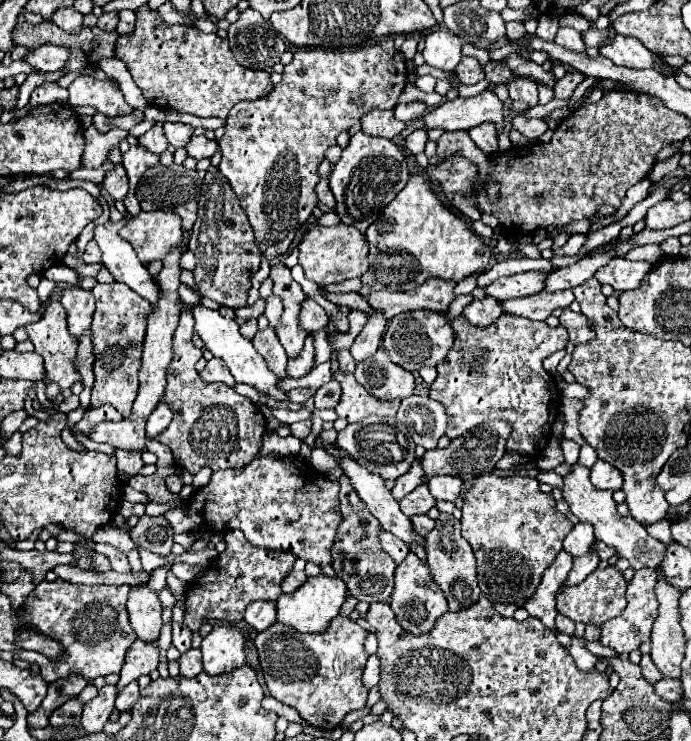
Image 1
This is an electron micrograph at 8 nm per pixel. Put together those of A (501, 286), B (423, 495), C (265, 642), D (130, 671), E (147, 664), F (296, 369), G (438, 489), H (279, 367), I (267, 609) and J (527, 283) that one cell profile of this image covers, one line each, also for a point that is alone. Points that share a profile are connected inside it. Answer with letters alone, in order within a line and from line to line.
A J
B
C
D E
F
G
H
I

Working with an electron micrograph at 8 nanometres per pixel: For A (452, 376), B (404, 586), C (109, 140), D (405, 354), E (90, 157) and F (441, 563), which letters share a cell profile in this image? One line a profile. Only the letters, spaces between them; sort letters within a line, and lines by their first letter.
A
B
C E
D
F

